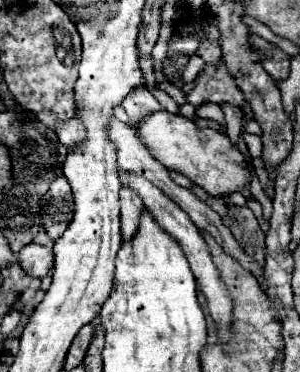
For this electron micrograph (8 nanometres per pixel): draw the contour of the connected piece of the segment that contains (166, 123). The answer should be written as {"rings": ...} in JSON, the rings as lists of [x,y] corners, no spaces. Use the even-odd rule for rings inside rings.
{"rings":[[[155,111],[145,115],[133,125],[133,131],[135,135],[139,135],[139,141],[147,147],[147,151],[151,151],[151,155],[155,155],[159,163],[163,163],[167,169],[183,173],[195,185],[203,187],[209,195],[223,197],[231,191],[239,191],[251,179],[245,157],[221,131],[201,129],[195,125],[195,121],[173,115],[169,111]]]}

